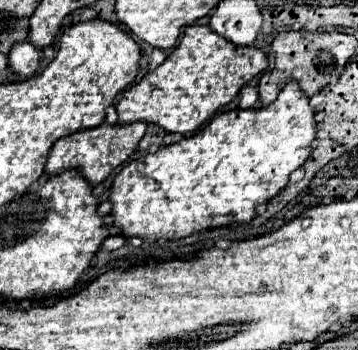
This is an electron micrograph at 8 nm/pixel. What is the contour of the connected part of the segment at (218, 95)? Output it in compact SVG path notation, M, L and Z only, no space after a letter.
M190 25L184 30L180 46L140 82L124 90L116 104L118 124L148 122L170 134L192 134L202 128L220 108L224 108L254 76L268 68L264 52L252 46L236 46L212 32L208 26Z

